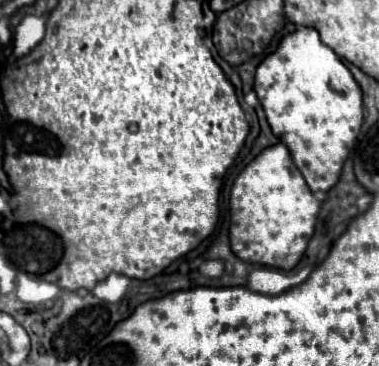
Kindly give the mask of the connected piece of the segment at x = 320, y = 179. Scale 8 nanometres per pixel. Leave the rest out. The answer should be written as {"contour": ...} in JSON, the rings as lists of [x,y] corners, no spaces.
{"contour":[[[298,27],[294,33],[284,35],[270,55],[256,67],[254,91],[266,113],[272,133],[288,147],[294,165],[300,169],[310,191],[328,191],[340,177],[344,159],[348,157],[360,127],[362,127],[362,89],[352,77],[350,69],[340,57],[320,41],[320,33],[312,27]]]}

